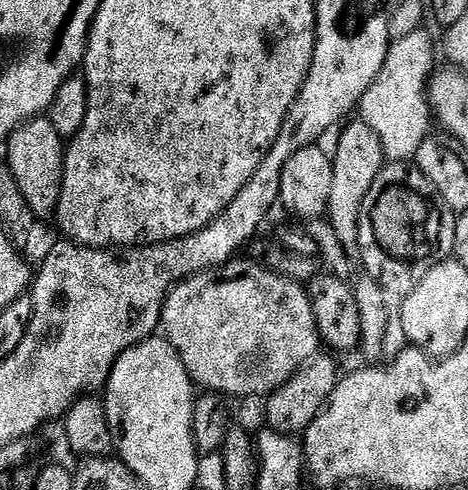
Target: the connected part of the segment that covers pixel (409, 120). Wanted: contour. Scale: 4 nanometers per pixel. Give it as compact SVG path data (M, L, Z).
M420 36L403 38L392 42L383 55L380 70L374 76L374 84L366 88L358 107L360 122L376 137L376 146L388 162L411 163L422 145L420 134L416 131L416 101L425 93L429 81L428 65L434 62L428 55L428 46Z

